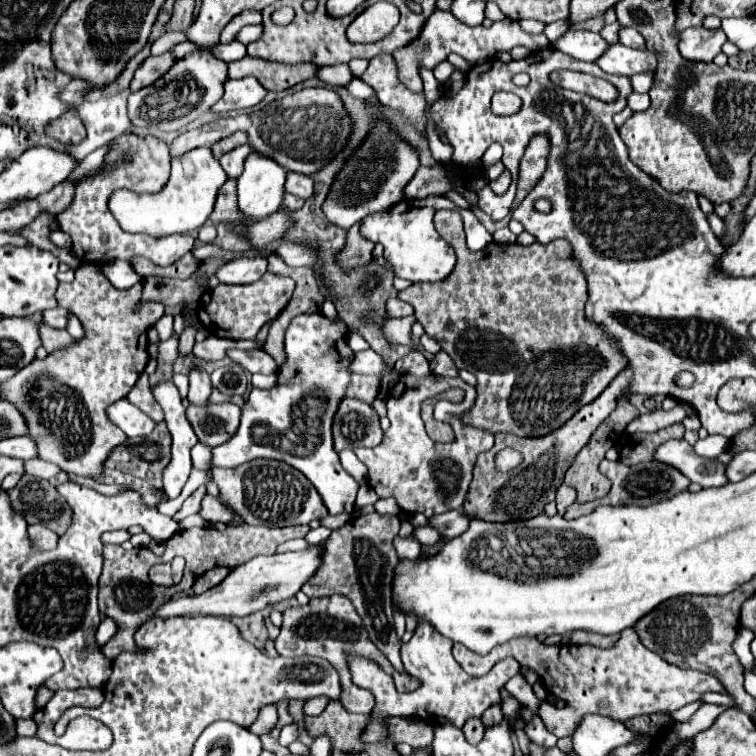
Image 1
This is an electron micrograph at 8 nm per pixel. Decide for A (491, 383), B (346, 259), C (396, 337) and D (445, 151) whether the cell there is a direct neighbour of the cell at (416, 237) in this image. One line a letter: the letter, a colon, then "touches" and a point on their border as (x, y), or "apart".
A: touches (451, 244)
B: touches (364, 235)
C: apart
D: apart

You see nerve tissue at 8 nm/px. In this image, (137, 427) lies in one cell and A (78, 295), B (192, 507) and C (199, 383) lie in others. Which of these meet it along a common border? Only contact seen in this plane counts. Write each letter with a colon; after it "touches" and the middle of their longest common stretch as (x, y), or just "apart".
A: touches (111, 419)
B: apart
C: apart

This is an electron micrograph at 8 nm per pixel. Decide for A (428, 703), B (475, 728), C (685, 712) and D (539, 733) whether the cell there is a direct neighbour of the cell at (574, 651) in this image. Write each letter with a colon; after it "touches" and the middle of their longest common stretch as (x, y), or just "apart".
A: touches (489, 670)
B: apart
C: touches (682, 706)
D: touches (545, 726)

